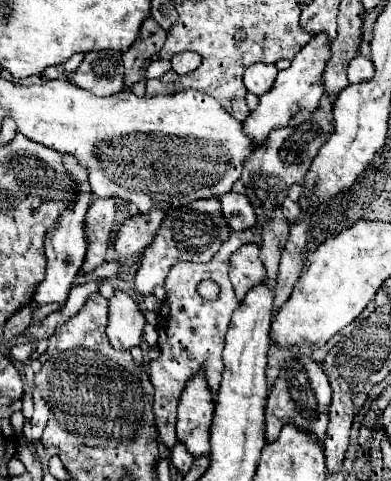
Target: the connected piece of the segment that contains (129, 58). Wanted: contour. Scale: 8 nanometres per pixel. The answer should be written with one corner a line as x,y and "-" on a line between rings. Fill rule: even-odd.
148,17
140,29
140,37
130,45
128,51
122,53
122,63
126,69
124,77
126,87
140,81
142,65
162,49
164,41
166,41
166,31
152,17

